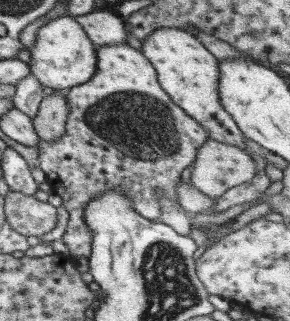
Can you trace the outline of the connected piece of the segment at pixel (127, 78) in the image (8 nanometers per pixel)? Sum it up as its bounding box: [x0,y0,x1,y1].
[36,43,208,258]

